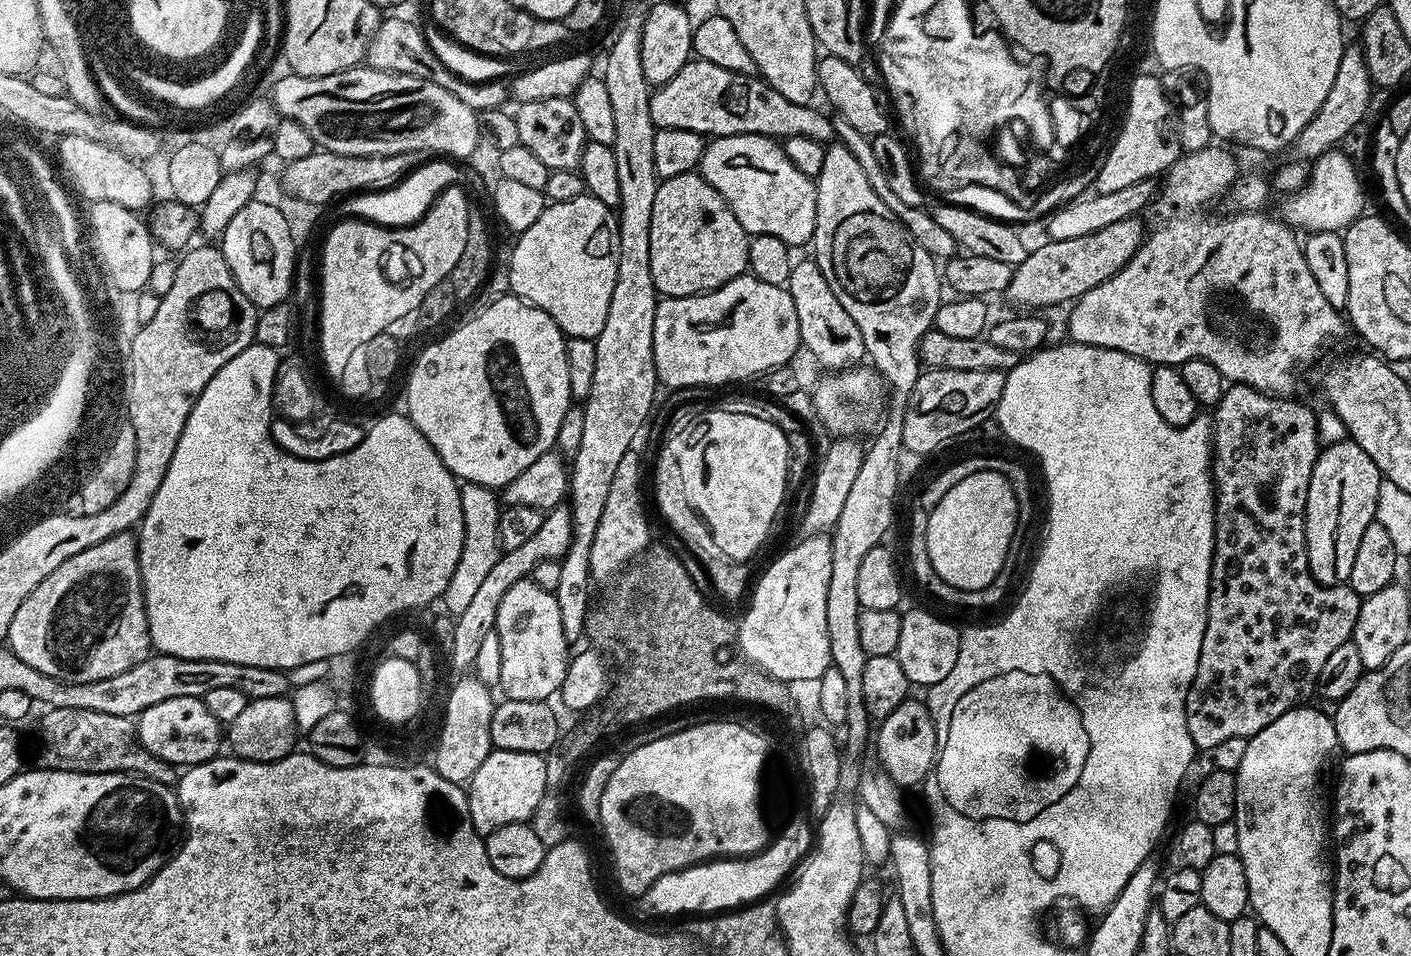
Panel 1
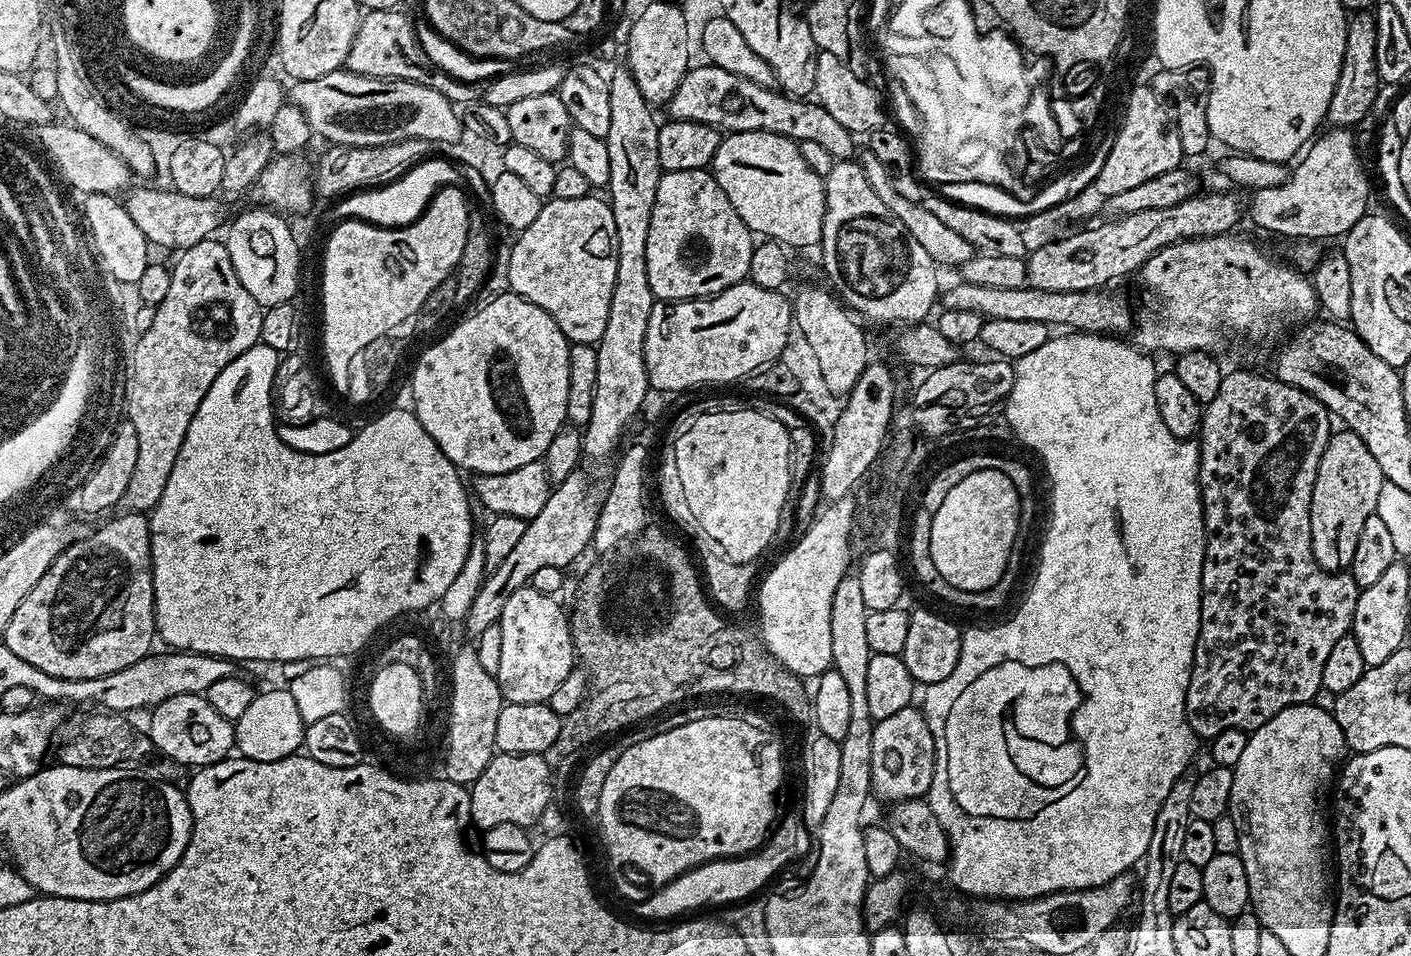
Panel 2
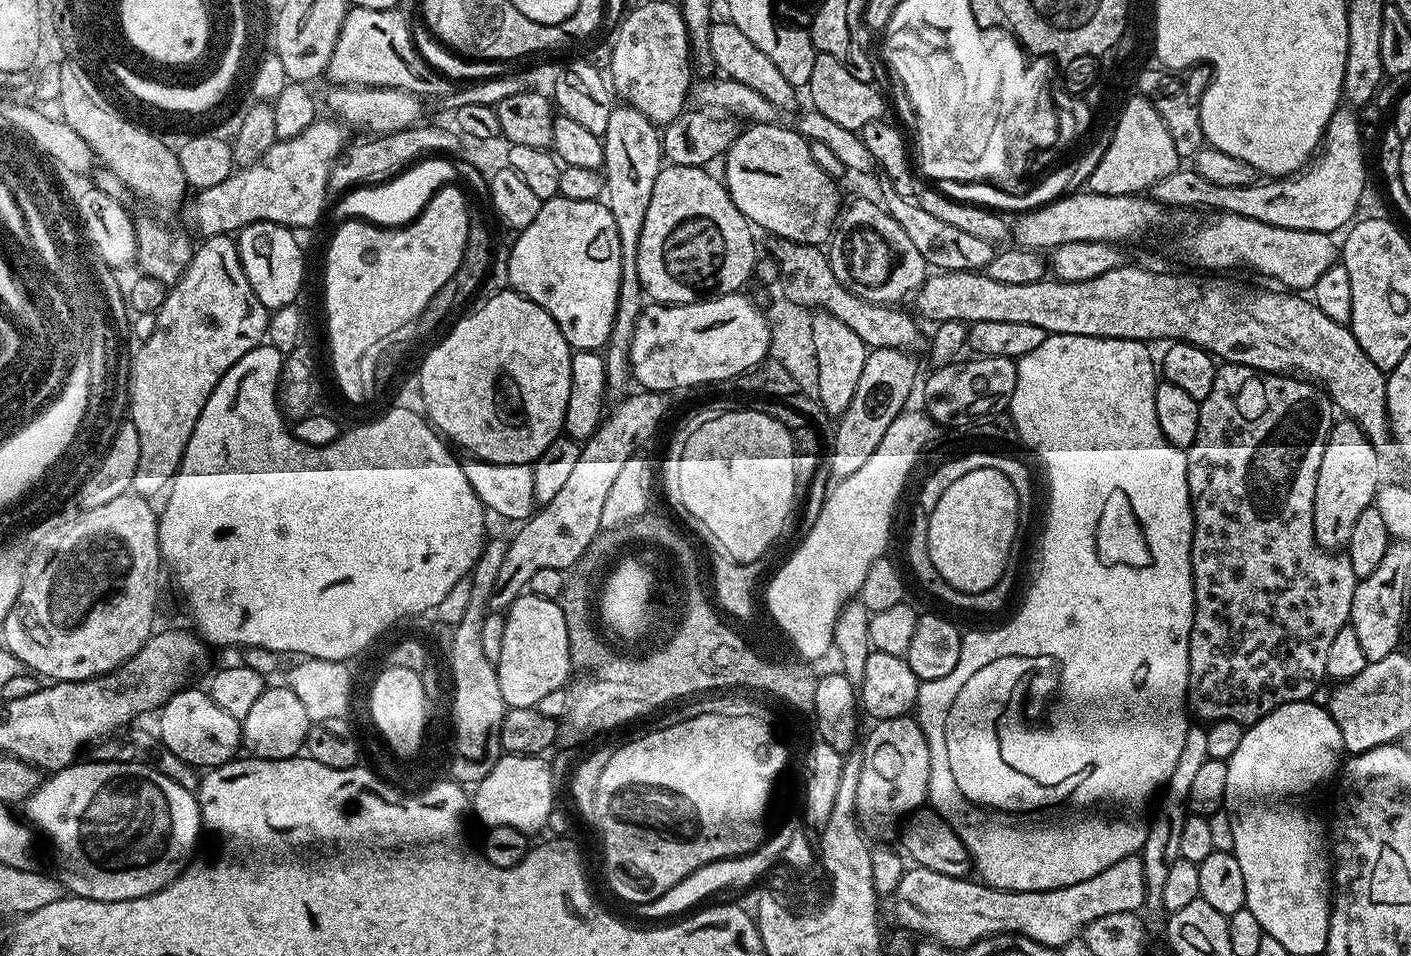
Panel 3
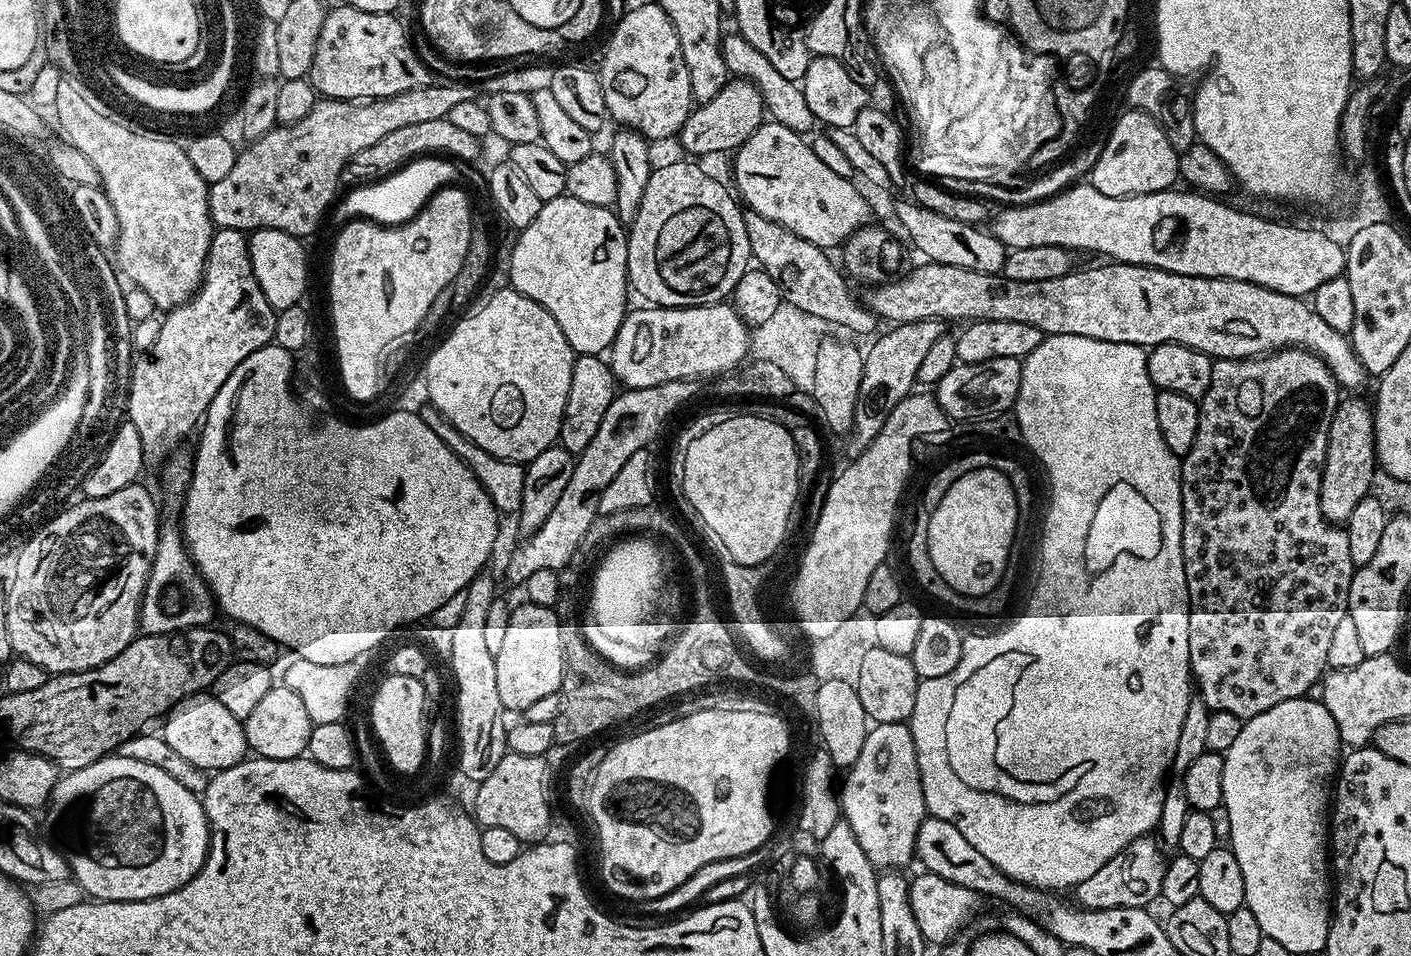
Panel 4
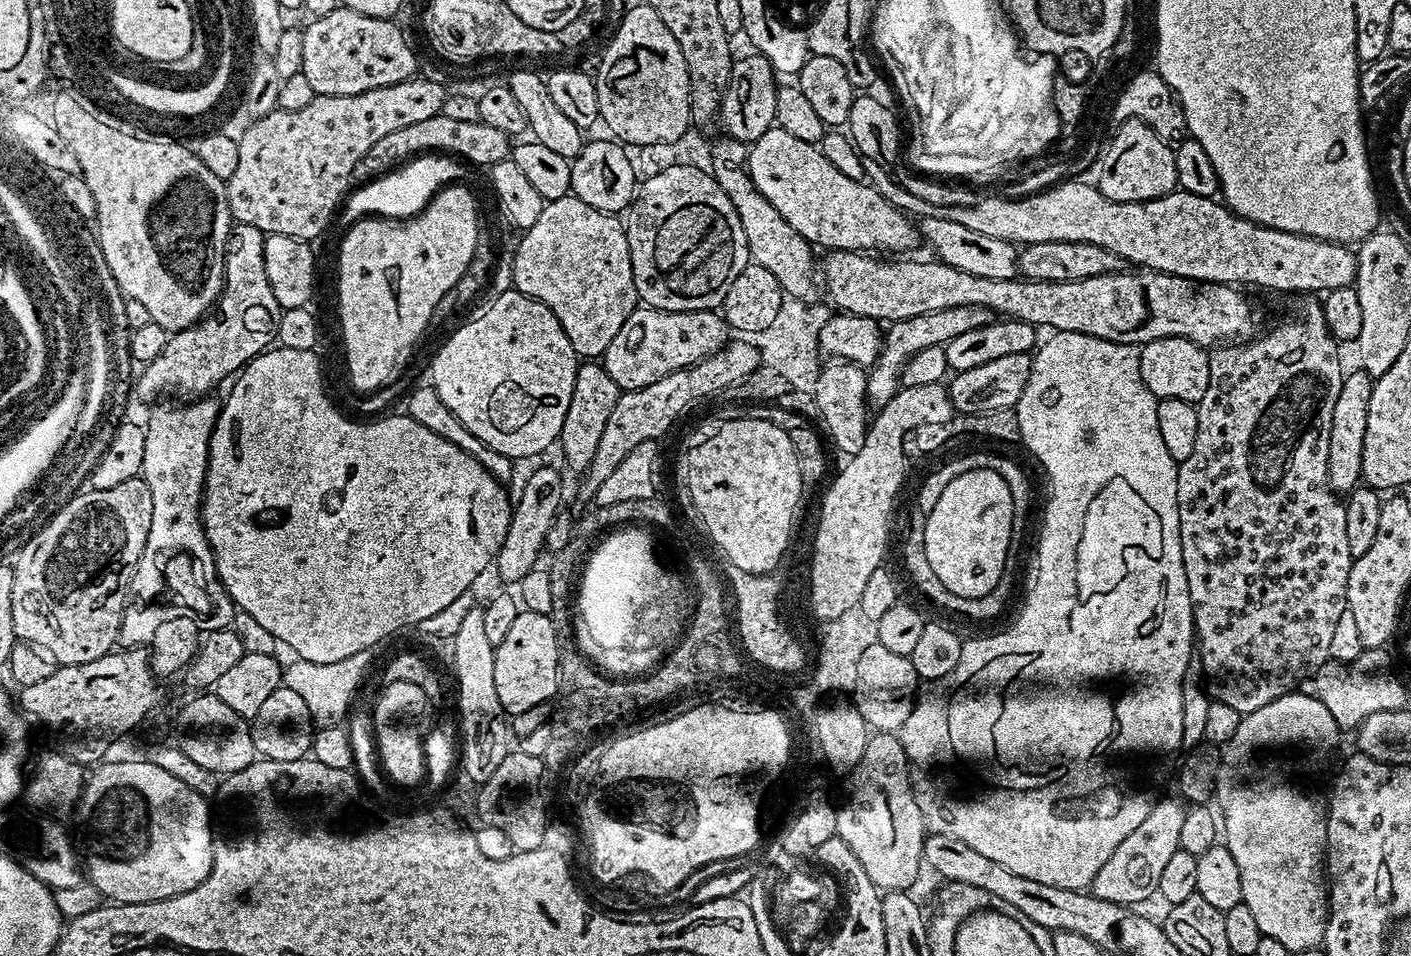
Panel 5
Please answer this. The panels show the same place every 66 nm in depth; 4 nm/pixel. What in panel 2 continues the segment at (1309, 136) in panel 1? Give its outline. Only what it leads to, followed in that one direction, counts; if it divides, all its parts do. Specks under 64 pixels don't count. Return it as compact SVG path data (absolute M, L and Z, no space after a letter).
M1356 10L1349 15L1346 30L1346 54L1342 54L1342 70L1338 74L1338 86L1334 86L1334 94L1330 98L1328 115L1329 125L1351 129L1369 119L1372 107L1380 96L1382 81L1376 69L1376 18L1371 11Z

